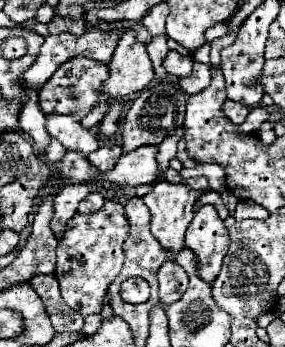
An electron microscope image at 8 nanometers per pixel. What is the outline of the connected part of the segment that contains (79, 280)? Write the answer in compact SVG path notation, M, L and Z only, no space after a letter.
M106 200L102 210L94 214L76 214L64 232L56 248L56 278L60 282L60 292L66 304L82 316L98 314L102 308L102 298L110 286L110 282L120 274L124 252L122 244L128 238L128 220L124 216L122 204Z

